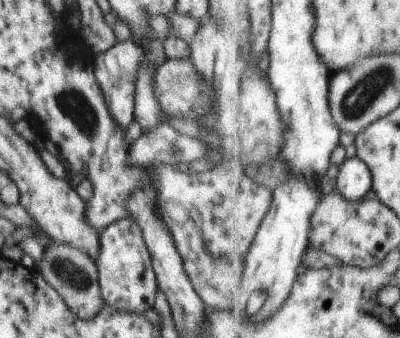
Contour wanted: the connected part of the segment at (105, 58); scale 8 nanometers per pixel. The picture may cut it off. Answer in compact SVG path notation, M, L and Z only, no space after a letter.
M131 39L116 42L110 49L94 56L94 77L98 81L113 122L126 128L133 120L134 90L137 69L143 61L143 49Z

